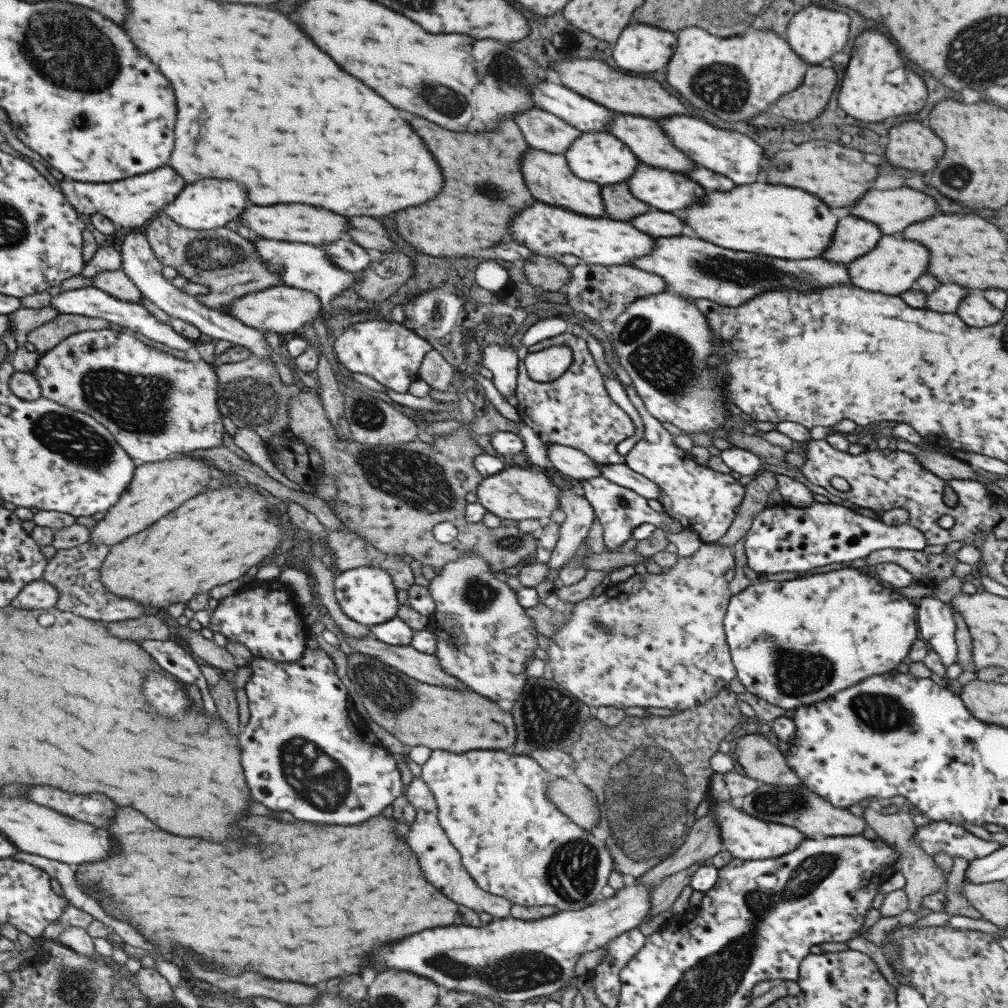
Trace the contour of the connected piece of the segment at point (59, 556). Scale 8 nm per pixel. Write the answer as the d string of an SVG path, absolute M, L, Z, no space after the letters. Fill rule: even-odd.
M88 541L78 547L58 550L54 558L48 559L42 579L58 591L59 597L54 608L72 612L90 620L102 620L102 622L118 622L148 615L146 607L131 598L119 598L102 585L99 568L111 548L109 545L94 545Z

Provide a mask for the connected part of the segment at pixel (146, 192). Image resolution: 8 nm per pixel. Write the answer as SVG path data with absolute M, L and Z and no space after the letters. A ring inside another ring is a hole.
M162 166L147 174L140 174L122 181L110 183L90 183L65 180L60 182L61 191L66 200L84 216L104 214L114 224L124 228L142 229L156 216L158 210L172 202L185 188L184 179L174 171L174 168Z

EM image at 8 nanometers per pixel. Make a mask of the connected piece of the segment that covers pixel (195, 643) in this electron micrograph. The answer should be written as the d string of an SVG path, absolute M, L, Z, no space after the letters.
M182 626L179 628L179 637L188 642L191 653L218 671L223 670L232 673L239 667L224 647L220 647L212 639L205 638L200 631Z

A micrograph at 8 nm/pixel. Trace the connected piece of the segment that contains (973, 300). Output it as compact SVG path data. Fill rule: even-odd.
M968 294L966 298L960 300L960 306L956 314L966 322L967 326L982 328L982 326L992 326L994 322L1000 322L1002 310L996 310L988 300L976 294Z

